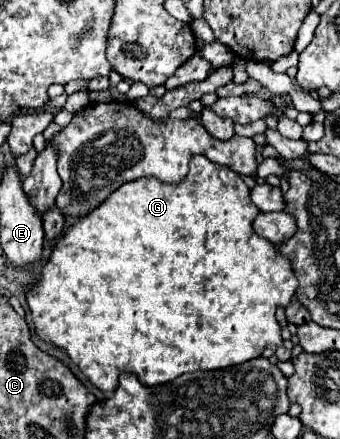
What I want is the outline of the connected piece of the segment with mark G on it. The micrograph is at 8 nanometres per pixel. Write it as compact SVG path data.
M195 155L191 159L187 177L177 185L161 183L155 177L143 177L127 185L121 185L99 207L89 211L85 217L77 219L77 223L71 225L63 233L63 237L55 243L49 261L41 269L41 277L35 281L35 285L27 289L25 293L27 305L31 309L37 337L45 341L47 345L53 345L65 351L71 357L71 361L85 373L85 377L103 393L115 391L115 381L119 373L123 371L137 375L137 379L145 387L153 387L153 385L169 383L189 371L225 369L225 367L233 367L233 365L257 359L261 351L265 349L265 345L283 343L279 323L275 319L275 311L277 311L277 305L287 307L297 289L297 279L293 275L291 263L287 263L285 257L279 257L279 253L275 253L275 245L269 245L269 241L263 241L251 229L251 221L255 219L257 213L259 211L255 209L255 205L251 205L249 187L243 183L243 179L235 171L225 169L223 165L215 165L207 161L207 157L203 155Z

